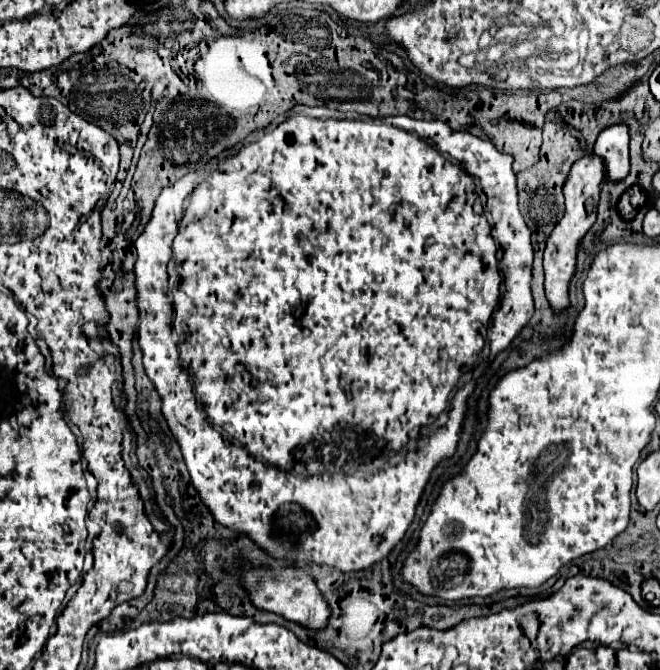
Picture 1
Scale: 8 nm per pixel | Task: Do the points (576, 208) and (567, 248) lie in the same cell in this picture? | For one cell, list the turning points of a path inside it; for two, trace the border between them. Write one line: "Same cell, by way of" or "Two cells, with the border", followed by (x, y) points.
Same cell, by way of (568, 228)

